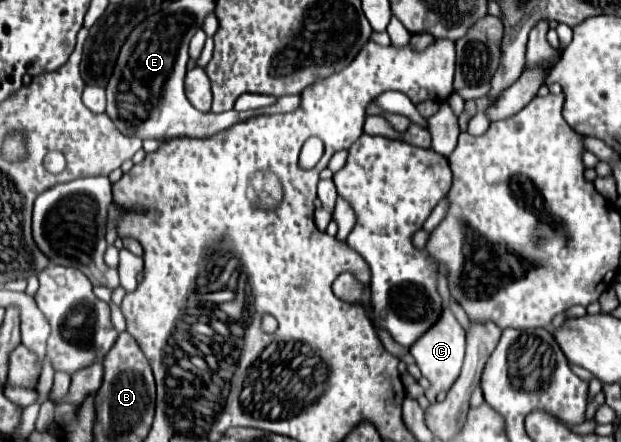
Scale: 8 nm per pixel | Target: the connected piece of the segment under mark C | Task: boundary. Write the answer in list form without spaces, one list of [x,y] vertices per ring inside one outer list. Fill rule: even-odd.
[[[446,307],[446,313],[442,313],[442,321],[438,321],[438,325],[434,325],[434,329],[430,329],[430,333],[426,333],[426,337],[422,337],[422,341],[416,341],[414,361],[420,367],[422,375],[430,381],[430,389],[426,389],[426,397],[430,401],[434,401],[438,393],[450,391],[450,387],[454,385],[454,381],[458,379],[458,375],[462,371],[464,329],[458,323],[458,319],[452,313],[448,313],[448,307]]]

